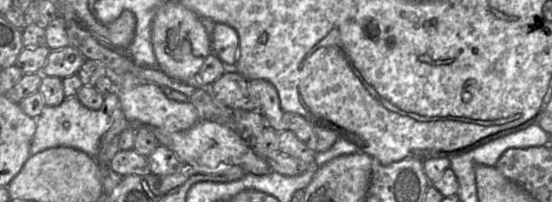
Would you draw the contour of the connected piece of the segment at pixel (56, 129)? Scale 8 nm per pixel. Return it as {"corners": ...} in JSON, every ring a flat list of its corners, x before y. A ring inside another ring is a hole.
{"corners":[[76,96,67,97,59,106,44,107,41,114,37,117,36,132,31,143,30,154,32,156,49,148,70,147,85,152,101,164,107,164,110,168,110,161,112,160,114,155,119,151,119,142,118,145,110,144,109,146,103,146,100,148,100,139,109,130,111,125,112,117,108,115,104,109,91,110,85,107,76,98]]}

